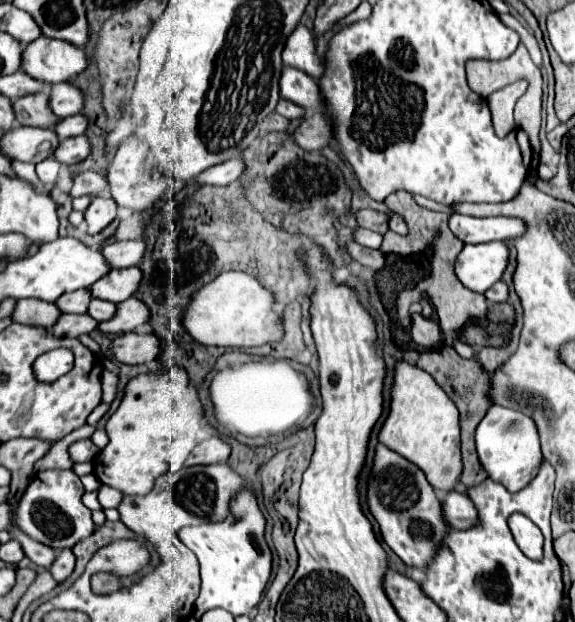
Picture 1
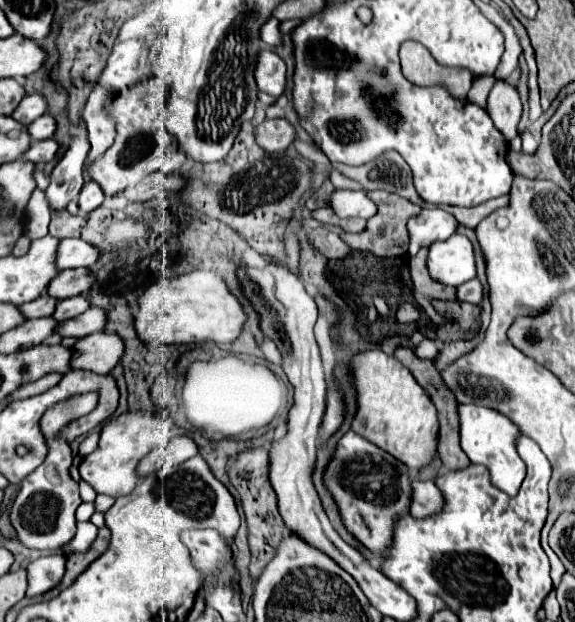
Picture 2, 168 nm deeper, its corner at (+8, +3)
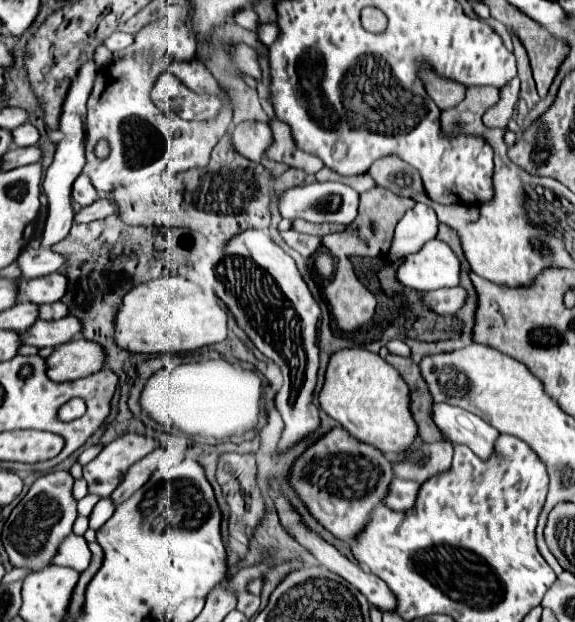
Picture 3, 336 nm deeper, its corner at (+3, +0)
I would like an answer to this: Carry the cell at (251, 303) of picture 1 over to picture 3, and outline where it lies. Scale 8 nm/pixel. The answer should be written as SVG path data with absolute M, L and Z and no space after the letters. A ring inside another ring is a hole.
M162 276L158 280L140 284L132 288L122 302L122 308L116 316L116 344L130 352L144 354L172 354L172 352L194 352L202 346L212 346L228 336L228 308L220 304L220 298L214 292L202 290L198 284L180 278L180 276Z

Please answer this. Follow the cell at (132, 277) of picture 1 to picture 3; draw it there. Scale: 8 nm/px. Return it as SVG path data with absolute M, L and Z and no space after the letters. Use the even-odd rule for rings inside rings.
M60 272L34 280L24 280L20 300L30 300L34 304L52 304L64 296L66 288L68 288L68 276Z

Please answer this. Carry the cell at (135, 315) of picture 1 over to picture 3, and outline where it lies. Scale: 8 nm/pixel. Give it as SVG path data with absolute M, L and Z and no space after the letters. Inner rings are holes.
M66 316L52 322L38 320L32 328L28 328L22 334L22 340L24 344L44 348L44 346L66 344L78 336L80 336L80 320L76 320L76 316Z

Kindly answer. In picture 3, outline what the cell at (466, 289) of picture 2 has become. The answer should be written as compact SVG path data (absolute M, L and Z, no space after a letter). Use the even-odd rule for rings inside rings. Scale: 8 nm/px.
M462 286L442 288L442 290L424 294L426 306L442 316L454 316L458 310L462 310L462 306L466 304L466 298L468 298L468 292Z

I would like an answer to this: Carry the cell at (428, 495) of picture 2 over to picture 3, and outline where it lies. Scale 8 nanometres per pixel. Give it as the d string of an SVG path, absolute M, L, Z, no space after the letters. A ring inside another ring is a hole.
M394 478L390 484L390 492L384 500L384 504L396 512L406 512L416 504L416 496L418 496L420 486L416 486L410 480L398 480Z

